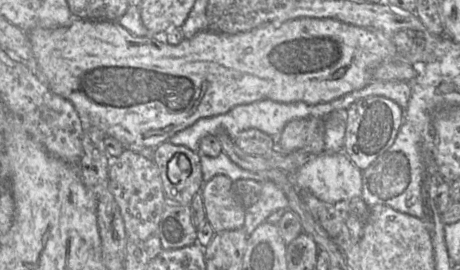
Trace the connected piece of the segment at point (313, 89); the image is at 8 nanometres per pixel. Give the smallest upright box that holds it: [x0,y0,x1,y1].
[28,17,398,150]

